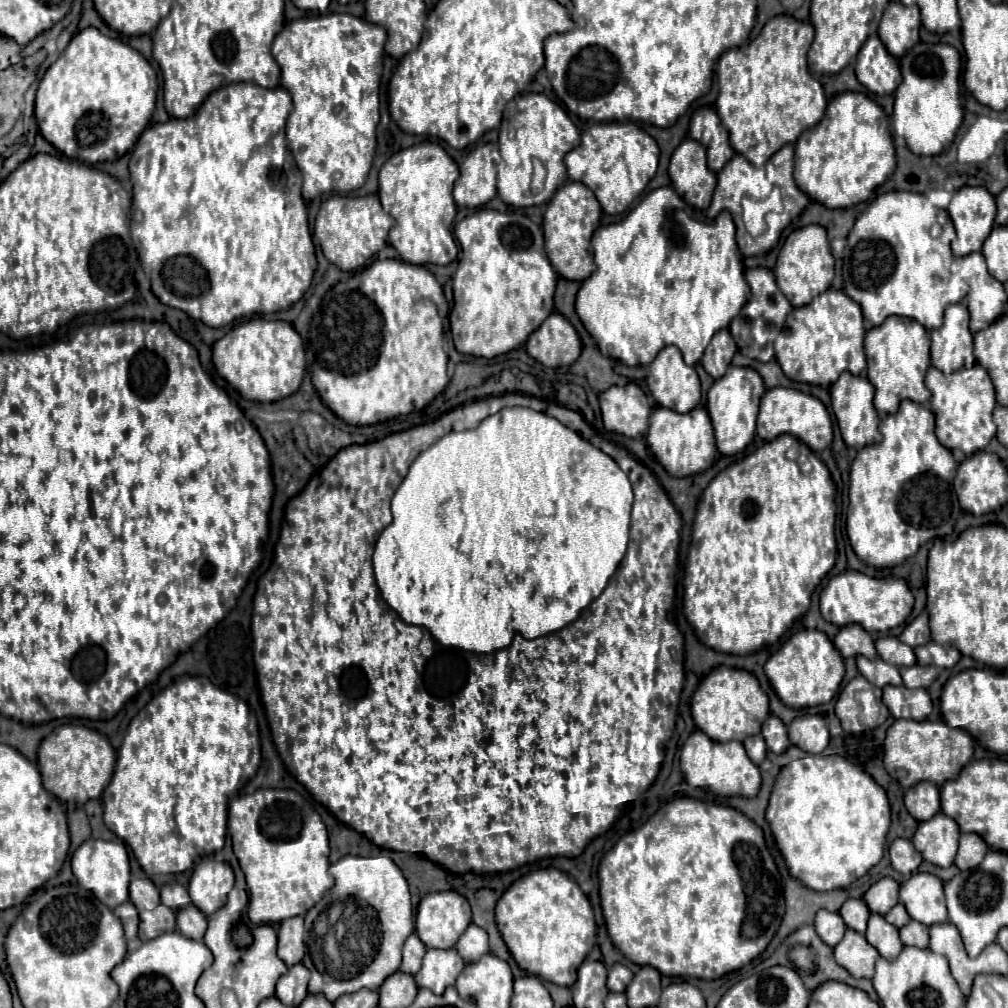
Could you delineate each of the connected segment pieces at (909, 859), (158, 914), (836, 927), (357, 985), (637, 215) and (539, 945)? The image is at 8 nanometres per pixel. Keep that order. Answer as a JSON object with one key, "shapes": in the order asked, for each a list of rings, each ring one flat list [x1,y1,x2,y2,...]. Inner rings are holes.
{"shapes":[[[896,838,890,844,890,864,900,874,912,874,922,864,922,854,912,846,910,840]],[[160,904,154,910,140,912,140,938,150,940,160,936,162,932,174,932,176,930,176,914]],[[820,910,816,914,816,934,822,938,824,944,834,948,834,944,842,940,844,932,846,932,846,924,842,924,842,918,838,914,828,910]],[[344,856,328,870,336,884,324,894,324,898,308,910,304,918,306,928,306,956,302,964,310,970,310,994,322,994,326,1000,334,1002,338,996,348,992,358,992,362,988,378,990,382,986,382,980,386,976,398,972,402,962,402,944,410,932,414,932,414,920,412,920,412,904,410,904,410,892,408,882,402,874,402,870,386,856]],[[670,186,650,192,624,220,596,230,592,236,596,272,582,282,576,312,598,342,600,352,626,366,648,366,664,346,674,344,680,348,684,362,694,366,714,332,728,328,750,298,734,234,736,226,730,212,720,212,712,224,698,222,688,216,686,202]],[[544,868,516,880,496,904,496,922,522,970,558,986,578,980,578,966,596,942,594,912,580,886,562,870]]]}

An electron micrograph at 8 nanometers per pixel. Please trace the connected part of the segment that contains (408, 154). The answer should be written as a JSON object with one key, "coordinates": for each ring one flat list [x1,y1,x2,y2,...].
{"coordinates":[[422,142,422,144,410,146,406,150,400,150,394,156,390,156,384,162,384,166,380,168,378,198,380,198,382,208,394,218,394,228,390,228,388,244,398,250,398,254,404,262,444,266,456,258,458,246,456,246,454,236,452,236,452,222,456,216,456,204,452,198,452,188,454,188,456,178,458,178,456,162,436,142]]}

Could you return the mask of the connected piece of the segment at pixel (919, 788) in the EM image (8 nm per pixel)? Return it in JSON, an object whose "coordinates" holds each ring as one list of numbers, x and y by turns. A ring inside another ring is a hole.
{"coordinates":[[920,782,906,790,904,804,914,820,930,820,940,812,940,788,932,782]]}

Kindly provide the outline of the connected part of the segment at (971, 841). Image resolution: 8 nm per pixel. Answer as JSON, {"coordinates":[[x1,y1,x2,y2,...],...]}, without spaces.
{"coordinates":[[960,834,960,848,956,854,956,866,958,870,966,868,978,868,978,864,984,860,988,852,988,846,978,834]]}

